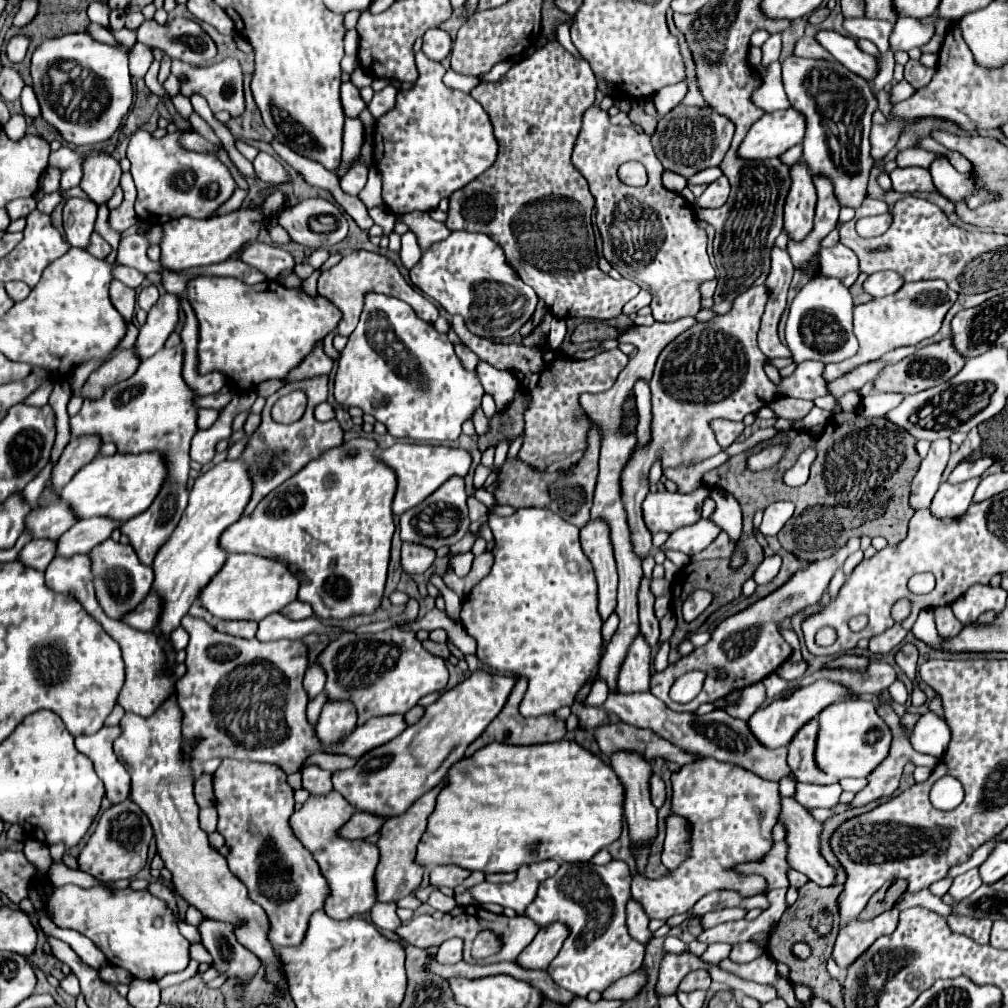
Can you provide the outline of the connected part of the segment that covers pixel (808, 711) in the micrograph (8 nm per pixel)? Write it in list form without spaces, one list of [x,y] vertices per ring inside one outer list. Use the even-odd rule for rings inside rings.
[[[820,679],[808,687],[802,687],[798,689],[796,693],[792,693],[788,699],[778,699],[774,703],[770,703],[768,707],[760,707],[748,721],[750,725],[750,731],[758,737],[758,741],[764,745],[764,747],[786,747],[790,745],[790,739],[794,739],[794,735],[798,733],[798,727],[804,727],[804,723],[808,723],[810,719],[818,717],[818,713],[832,705],[832,703],[838,703],[838,701],[846,701],[850,699],[852,691],[848,687],[842,687],[840,683],[834,683],[834,681],[828,681],[828,679]]]

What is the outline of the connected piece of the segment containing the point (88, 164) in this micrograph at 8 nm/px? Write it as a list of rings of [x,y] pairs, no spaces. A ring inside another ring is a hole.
[[[92,149],[84,159],[84,177],[80,187],[90,201],[104,205],[114,195],[114,189],[120,183],[120,175],[122,171],[116,159],[100,153],[98,149]]]

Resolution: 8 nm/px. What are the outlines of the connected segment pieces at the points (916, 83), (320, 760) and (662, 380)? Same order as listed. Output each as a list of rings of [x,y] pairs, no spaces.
[[[908,61],[906,65],[904,65],[904,79],[912,85],[912,87],[916,87],[916,89],[920,89],[920,87],[924,87],[926,83],[930,83],[930,79],[934,77],[934,69],[928,69],[928,67],[924,67],[920,61]]]
[[[316,753],[312,759],[306,761],[306,765],[310,763],[318,763],[322,769],[330,769],[330,771],[340,771],[340,769],[348,769],[354,767],[356,761],[346,757],[346,755],[324,755],[324,753]]]
[[[764,285],[750,287],[736,297],[734,307],[726,315],[690,327],[660,353],[650,381],[652,443],[648,449],[636,449],[622,471],[622,501],[628,513],[632,543],[638,557],[652,551],[652,533],[642,519],[642,499],[648,495],[648,471],[658,457],[662,457],[664,469],[712,457],[722,451],[710,427],[712,419],[742,421],[748,413],[756,415],[764,405],[772,403],[780,395],[810,401],[830,395],[828,381],[822,375],[824,363],[818,361],[800,363],[794,375],[782,377],[778,385],[768,379],[764,373],[766,357],[756,343],[758,323],[766,301],[768,291]]]

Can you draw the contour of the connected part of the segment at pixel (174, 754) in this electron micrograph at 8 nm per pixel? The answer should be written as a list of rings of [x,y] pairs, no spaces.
[[[172,697],[152,717],[140,717],[134,713],[126,713],[122,717],[122,735],[114,741],[114,751],[118,759],[126,763],[132,777],[130,797],[148,815],[154,827],[158,853],[172,873],[176,891],[188,901],[188,905],[194,905],[202,915],[210,919],[240,923],[236,939],[268,967],[270,981],[278,987],[282,985],[284,991],[288,989],[288,983],[284,975],[278,973],[278,967],[282,963],[280,957],[274,953],[272,943],[268,941],[270,925],[266,913],[248,897],[246,885],[242,885],[242,881],[238,881],[236,875],[230,873],[226,859],[210,847],[208,835],[198,825],[198,805],[192,793],[192,765],[184,759],[182,753],[180,713],[182,711],[176,703],[176,697]]]

